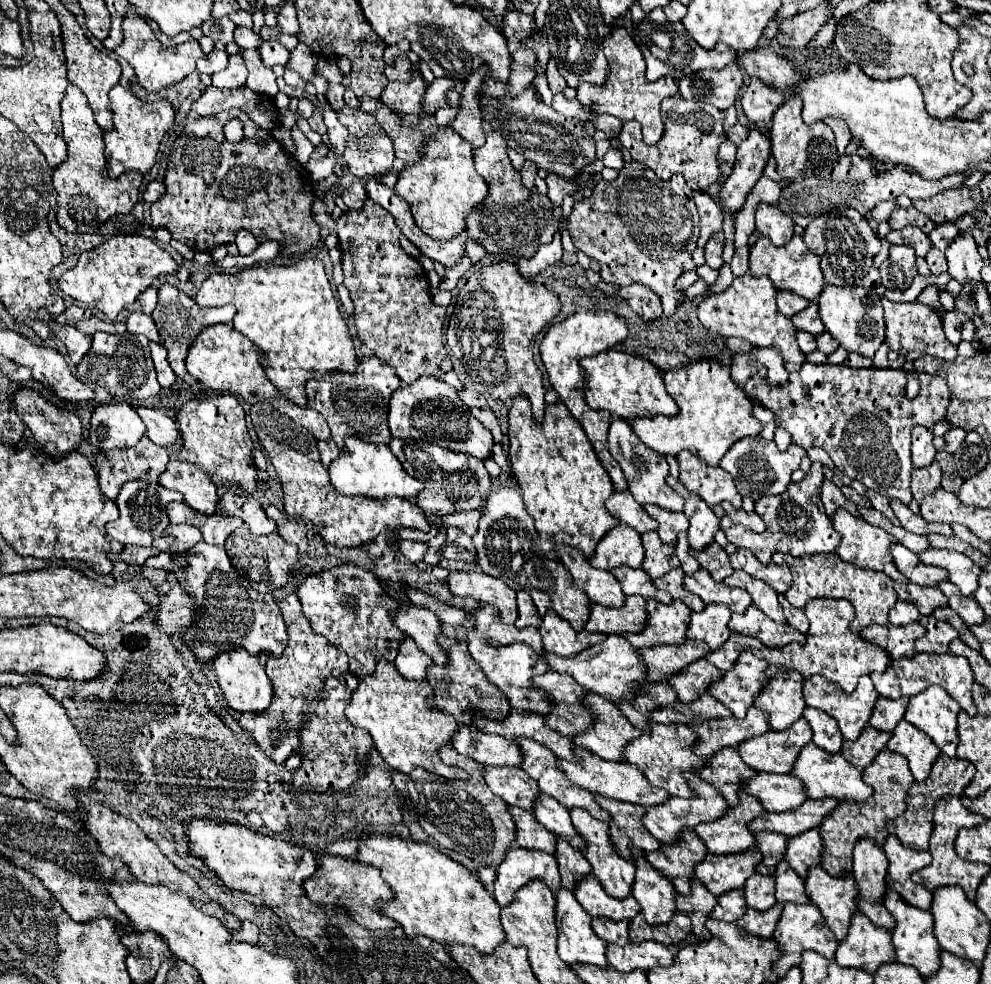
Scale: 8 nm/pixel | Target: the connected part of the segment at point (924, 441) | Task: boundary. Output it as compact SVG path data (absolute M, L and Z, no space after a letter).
M915 427L913 429L913 443L911 443L911 455L915 467L927 467L935 459L935 447L931 443L933 433L927 427Z

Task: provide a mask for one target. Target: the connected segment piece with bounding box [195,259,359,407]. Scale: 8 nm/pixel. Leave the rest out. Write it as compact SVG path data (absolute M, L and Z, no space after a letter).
M301 259L287 267L285 265L265 265L265 267L253 265L237 273L213 273L203 281L199 293L195 295L195 301L201 307L221 307L227 303L237 307L237 313L233 317L233 327L239 333L243 333L247 339L251 339L267 355L267 359L263 361L267 377L285 397L299 403L299 407L307 405L305 383L309 379L315 379L317 375L323 375L329 371L345 371L353 375L355 367L359 365L351 335L347 331L347 323L341 317L339 305L333 297L329 279L319 259Z

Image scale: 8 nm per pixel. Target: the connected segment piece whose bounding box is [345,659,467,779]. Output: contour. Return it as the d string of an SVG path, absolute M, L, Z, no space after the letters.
M379 659L375 673L359 679L359 687L355 689L345 711L347 719L355 727L369 731L377 751L391 769L409 773L415 767L423 767L447 779L467 779L467 773L463 769L445 765L437 755L437 749L441 745L449 745L449 739L459 725L455 723L455 719L451 719L451 715L443 715L443 711L433 707L429 703L429 697L431 685L427 681L403 679L393 663L389 663L387 659Z

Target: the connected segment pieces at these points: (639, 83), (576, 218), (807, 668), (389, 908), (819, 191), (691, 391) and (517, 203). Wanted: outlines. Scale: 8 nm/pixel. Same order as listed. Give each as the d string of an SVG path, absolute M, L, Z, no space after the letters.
M615 27L607 37L603 37L605 57L609 61L609 75L607 83L603 87L595 87L591 83L579 85L577 99L583 107L587 107L593 113L607 113L621 121L639 121L643 127L643 139L647 145L659 143L663 137L663 119L659 113L659 105L663 99L673 97L677 93L677 83L671 77L663 77L655 83L647 81L645 77L645 59L635 45L635 41L629 37L625 27Z
M625 161L625 167L619 171L619 177L615 181L599 181L593 187L593 195L589 199L575 203L573 213L569 215L569 225L575 247L587 257L599 261L603 281L621 287L633 283L651 287L651 291L661 297L665 315L675 313L677 303L683 295L683 291L675 287L675 281L681 273L695 269L691 253L697 247L699 237L699 213L693 203L691 189L687 187L687 183L683 183L683 175L673 175L669 181L663 181L649 167Z
M813 599L805 605L807 619L811 623L805 645L789 643L785 647L763 647L763 649L749 649L761 659L769 663L769 675L775 669L789 669L799 671L805 679L813 675L823 675L829 681L835 681L845 693L853 693L857 687L857 679L861 675L869 675L871 669L883 673L889 665L889 657L883 649L863 641L859 635L853 635L849 625L855 619L855 609L845 599Z
M367 833L359 843L357 859L381 869L381 877L391 887L395 899L379 903L377 907L395 919L409 937L425 935L441 945L471 945L483 955L491 955L505 941L499 923L501 907L495 903L493 895L489 895L469 869L439 853L429 843Z
M851 155L851 157L841 157L827 179L813 177L813 179L793 181L791 187L785 187L781 191L777 207L783 207L783 211L791 215L791 219L797 225L807 227L809 221L817 217L817 213L827 213L831 209L841 211L843 207L851 207L851 209L857 209L861 215L869 215L869 211L881 201L891 201L899 195L907 195L909 199L929 199L945 189L961 187L967 177L969 177L969 171L963 171L963 175L947 175L939 181L929 181L907 165L896 165L889 171L879 171L875 169L871 159Z
M695 361L679 369L663 373L667 393L679 405L679 415L629 421L639 439L661 455L677 455L679 451L691 451L707 465L719 465L729 447L743 437L761 435L761 427L753 413L753 403L745 391L731 379L731 369L717 361Z
M483 121L483 133L487 141L475 151L475 169L489 183L487 199L471 211L467 219L467 233L473 241L481 243L487 253L497 257L505 255L505 261L517 263L521 257L533 257L543 243L551 243L559 221L563 219L561 207L555 207L545 195L539 195L537 189L529 191L521 183L519 171L511 165L507 157L507 143L489 121Z

